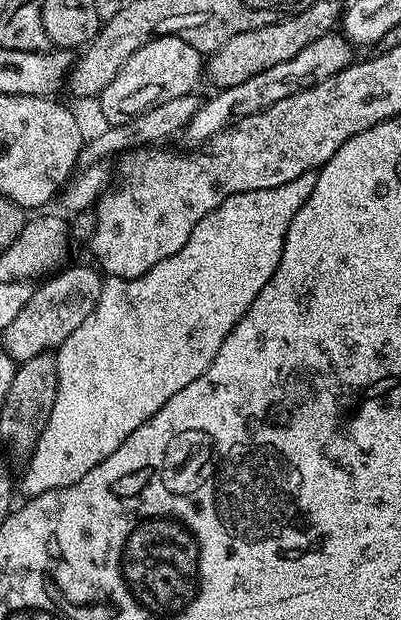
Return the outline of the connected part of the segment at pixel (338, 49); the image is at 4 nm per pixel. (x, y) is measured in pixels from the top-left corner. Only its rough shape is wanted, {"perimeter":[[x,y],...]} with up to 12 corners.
{"perimeter":[[331,33],[202,103],[180,139],[197,149],[349,67],[352,44]]}

